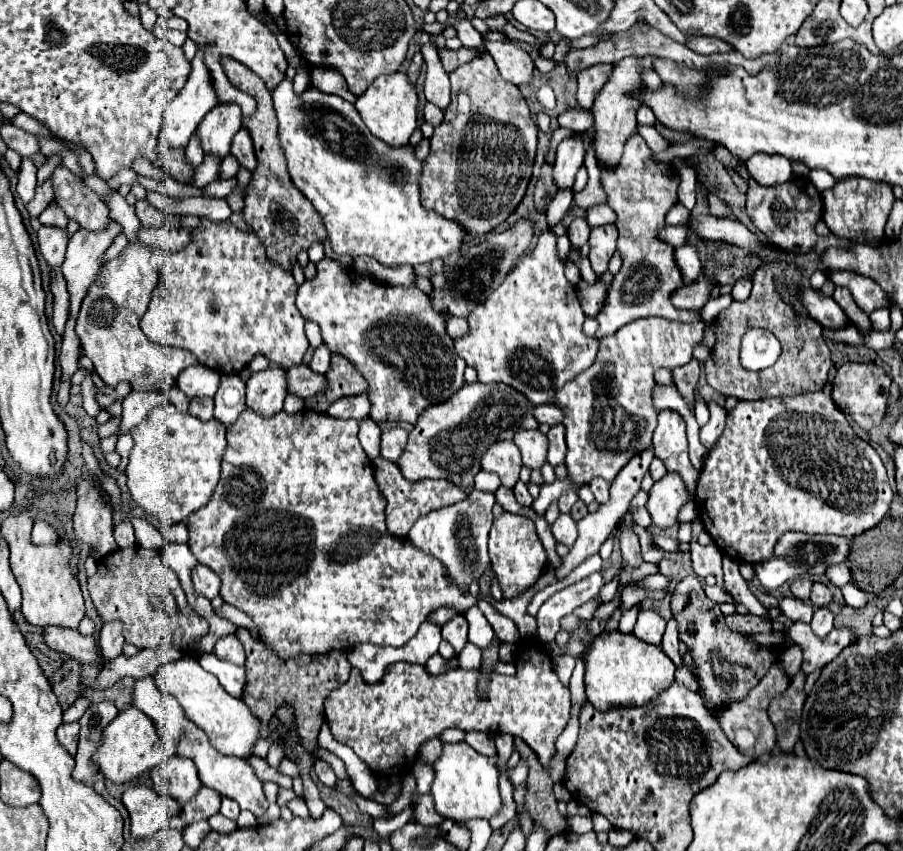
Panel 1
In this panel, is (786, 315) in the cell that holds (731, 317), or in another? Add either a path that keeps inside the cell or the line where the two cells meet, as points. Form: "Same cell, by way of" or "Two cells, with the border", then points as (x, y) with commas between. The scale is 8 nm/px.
Same cell, by way of (770, 312)

